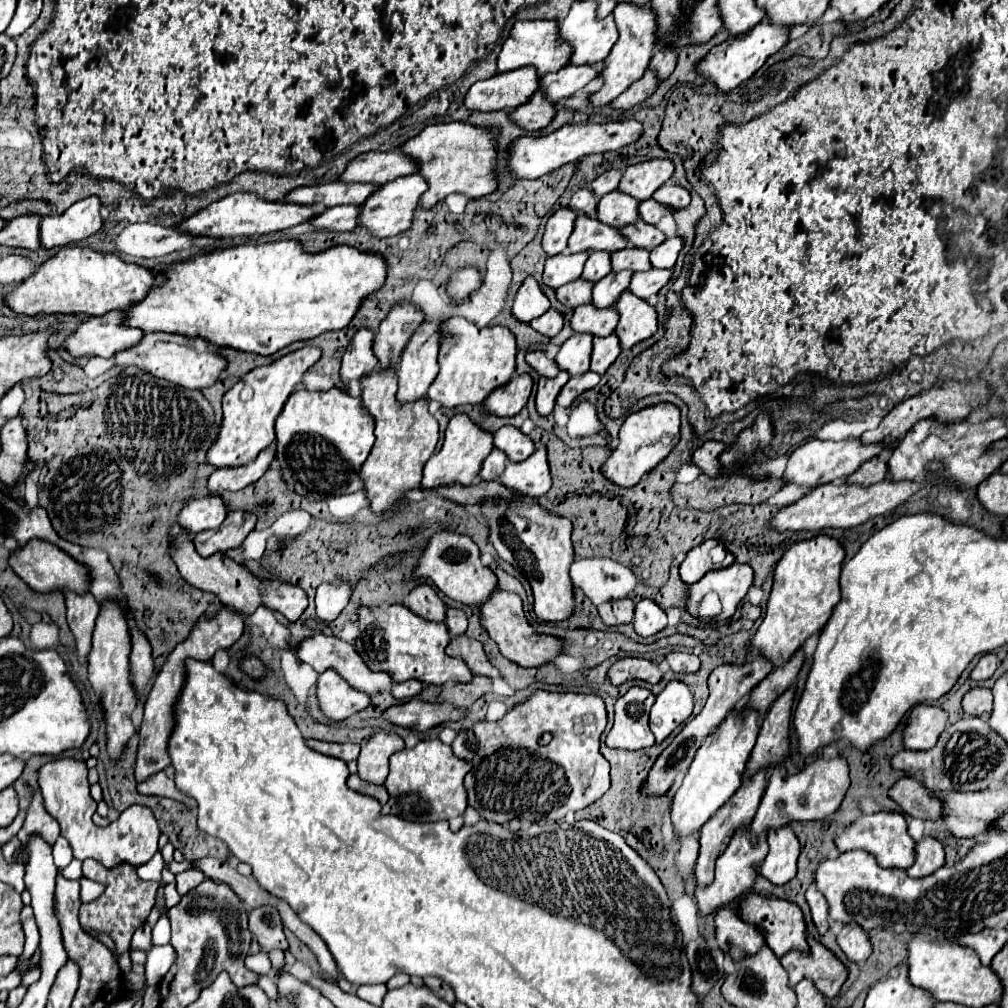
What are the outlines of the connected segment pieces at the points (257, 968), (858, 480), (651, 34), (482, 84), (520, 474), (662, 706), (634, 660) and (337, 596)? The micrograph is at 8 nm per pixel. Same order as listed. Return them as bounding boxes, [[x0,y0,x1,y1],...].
[[245,953,271,973],[847,457,887,485],[589,3,655,107],[465,67,539,111],[499,445,551,497],[649,681,693,743],[607,657,663,685],[317,581,353,621]]

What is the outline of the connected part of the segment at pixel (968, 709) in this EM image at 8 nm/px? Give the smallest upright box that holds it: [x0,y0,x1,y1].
[963,687,993,715]

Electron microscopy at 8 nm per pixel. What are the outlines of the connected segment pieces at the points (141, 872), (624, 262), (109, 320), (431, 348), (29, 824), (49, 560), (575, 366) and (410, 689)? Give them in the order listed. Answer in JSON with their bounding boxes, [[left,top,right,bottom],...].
[[137,851,165,881],[611,249,651,271],[65,311,145,357],[397,321,441,403],[19,791,59,845],[9,541,91,593],[555,333,593,375],[391,681,423,699]]

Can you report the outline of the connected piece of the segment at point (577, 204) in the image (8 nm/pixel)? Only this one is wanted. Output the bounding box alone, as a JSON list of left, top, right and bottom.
[569,187,599,217]

